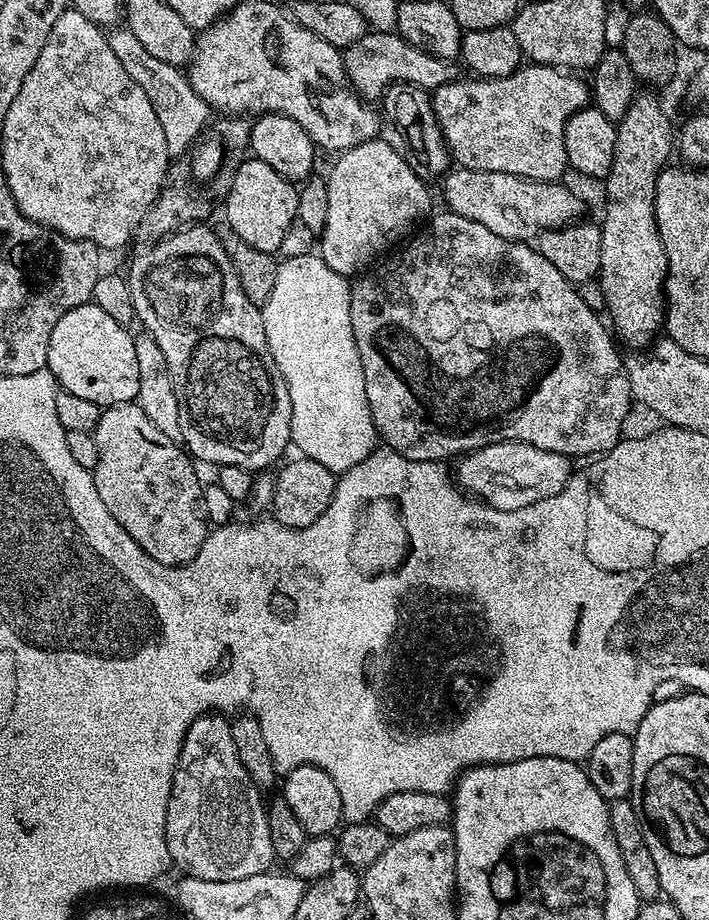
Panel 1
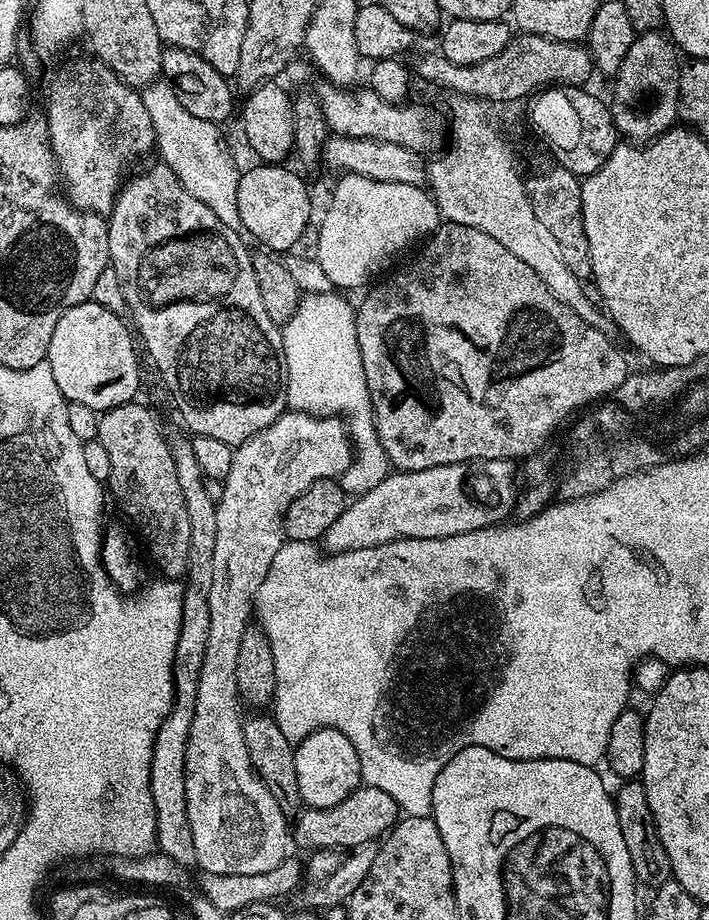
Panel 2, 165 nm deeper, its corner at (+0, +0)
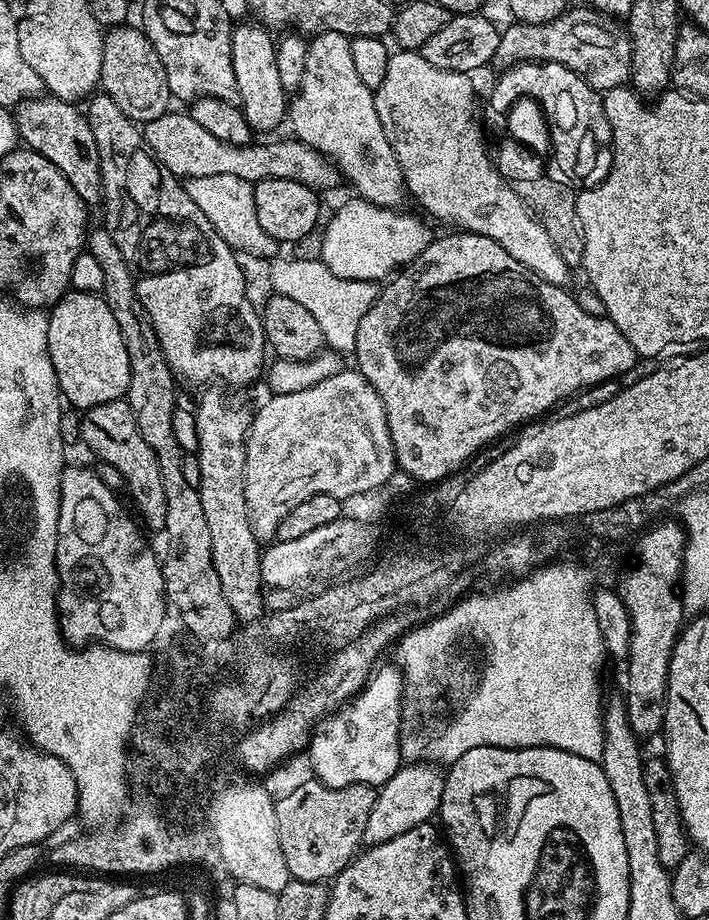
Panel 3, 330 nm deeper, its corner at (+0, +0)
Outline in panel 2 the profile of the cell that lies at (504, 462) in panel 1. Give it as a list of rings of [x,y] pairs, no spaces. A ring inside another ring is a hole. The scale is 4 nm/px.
[[[469,460],[466,464],[434,466],[417,472],[393,471],[385,480],[378,482],[374,490],[366,490],[366,494],[349,503],[342,518],[326,530],[323,547],[329,553],[349,552],[373,548],[397,538],[446,538],[459,532],[491,528],[501,518],[507,517],[504,515],[516,504],[516,472],[512,467],[511,460]]]

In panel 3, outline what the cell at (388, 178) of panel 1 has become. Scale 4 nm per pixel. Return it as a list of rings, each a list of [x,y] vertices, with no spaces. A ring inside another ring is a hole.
[[[351,199],[329,218],[328,225],[326,220],[322,228],[324,241],[320,259],[326,267],[334,270],[334,274],[338,274],[338,278],[387,281],[404,265],[418,258],[418,254],[422,254],[422,250],[432,243],[434,232],[418,217],[411,216],[405,210],[371,204],[369,200]]]

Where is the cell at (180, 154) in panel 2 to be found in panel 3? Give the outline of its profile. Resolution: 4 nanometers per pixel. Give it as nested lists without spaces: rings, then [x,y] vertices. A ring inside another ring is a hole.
[[[234,175],[190,179],[185,181],[184,185],[190,198],[206,214],[206,218],[210,219],[211,224],[218,230],[219,236],[230,245],[233,251],[254,258],[266,258],[265,260],[275,259],[279,255],[280,242],[266,234],[266,230],[259,225],[254,205],[255,185]]]

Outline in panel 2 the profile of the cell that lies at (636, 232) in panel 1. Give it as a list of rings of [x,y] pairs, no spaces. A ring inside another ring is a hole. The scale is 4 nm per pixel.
[[[663,31],[637,35],[615,74],[616,85],[612,88],[610,99],[612,121],[616,123],[617,133],[625,141],[643,146],[650,140],[658,139],[677,123],[681,67],[682,60],[677,47]]]

